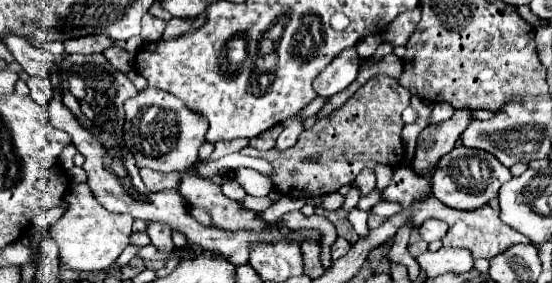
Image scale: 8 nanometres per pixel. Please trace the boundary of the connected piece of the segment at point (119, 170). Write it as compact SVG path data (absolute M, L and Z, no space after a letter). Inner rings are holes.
M102 53L96 55L66 55L54 71L50 71L50 81L54 87L54 101L48 107L50 123L62 131L66 131L72 137L72 143L76 149L84 155L84 171L88 173L88 185L94 193L94 197L112 213L128 213L134 219L144 221L162 221L170 225L174 231L182 231L188 237L190 245L200 245L208 251L218 251L228 263L232 265L246 265L250 257L250 249L256 243L276 243L276 241L318 241L320 243L320 231L318 229L300 229L294 231L294 235L284 235L276 227L264 227L262 231L224 231L218 227L204 227L188 213L186 199L178 193L178 189L150 193L146 191L138 167L134 163L134 155L124 145L124 101L128 97L134 97L138 89L132 85L126 73L112 69ZM66 93L74 95L80 105L80 113L74 113L64 97Z

